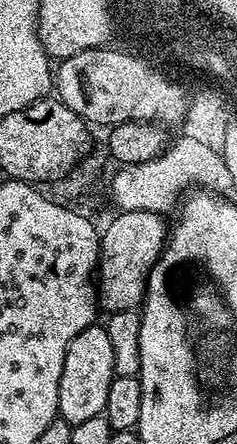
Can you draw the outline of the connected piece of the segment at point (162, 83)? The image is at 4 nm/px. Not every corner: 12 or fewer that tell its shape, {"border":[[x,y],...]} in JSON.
{"border":[[78,52],[54,94],[93,127],[172,128],[189,91],[139,53]]}

